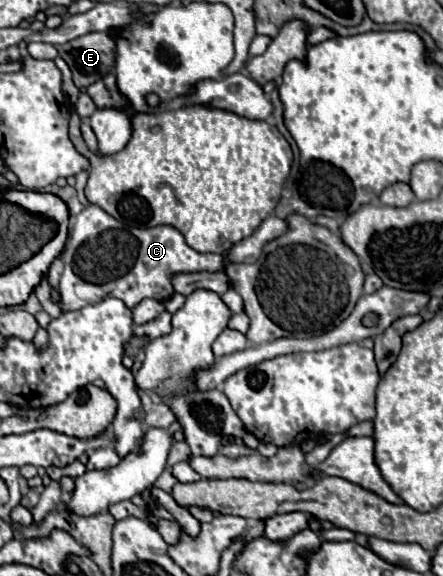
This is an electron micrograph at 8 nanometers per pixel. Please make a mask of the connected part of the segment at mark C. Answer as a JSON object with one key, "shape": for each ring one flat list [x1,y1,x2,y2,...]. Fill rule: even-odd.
{"shape":[[88,205,80,215,74,217,66,249,60,257,64,261,64,273,60,277,62,311,72,311,88,303,102,301,110,293,118,295,118,299,122,299,130,309,144,297,166,301,174,293,170,283,172,273,192,273,204,269,216,271,224,267,220,265,222,255,194,251,186,245,184,237,174,227,128,227,114,217,108,217,108,213,96,205],[80,283,88,283,92,291,88,299,86,295,78,295,76,287]]}

